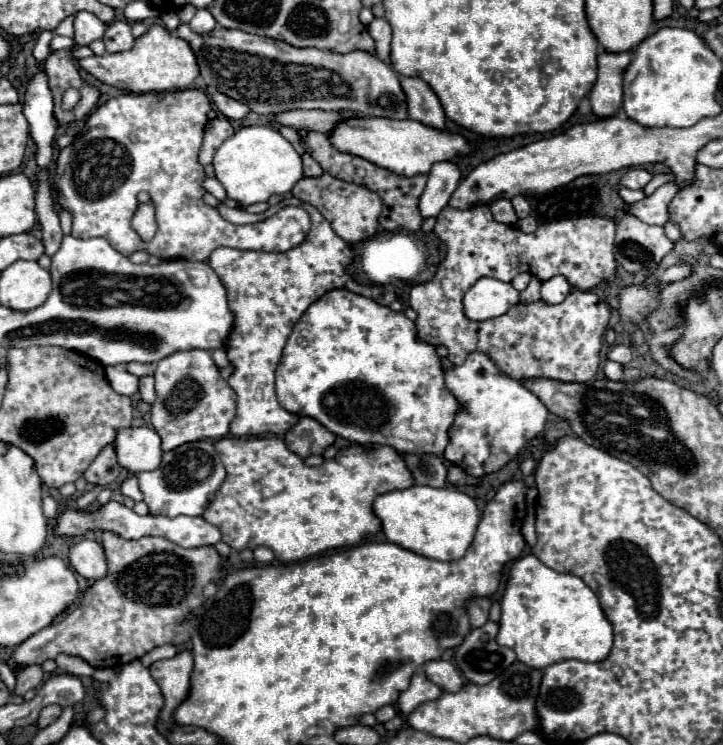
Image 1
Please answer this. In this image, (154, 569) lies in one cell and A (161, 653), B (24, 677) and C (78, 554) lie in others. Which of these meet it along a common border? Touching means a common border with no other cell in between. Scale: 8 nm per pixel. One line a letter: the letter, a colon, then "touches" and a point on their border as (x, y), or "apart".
A: touches (156, 646)
B: touches (32, 664)
C: touches (106, 563)

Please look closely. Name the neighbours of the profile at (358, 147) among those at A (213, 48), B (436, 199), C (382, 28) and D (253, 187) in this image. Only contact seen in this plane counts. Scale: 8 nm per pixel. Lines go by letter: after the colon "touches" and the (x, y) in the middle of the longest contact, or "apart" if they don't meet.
A: touches (377, 116)
B: touches (439, 161)
C: apart
D: apart

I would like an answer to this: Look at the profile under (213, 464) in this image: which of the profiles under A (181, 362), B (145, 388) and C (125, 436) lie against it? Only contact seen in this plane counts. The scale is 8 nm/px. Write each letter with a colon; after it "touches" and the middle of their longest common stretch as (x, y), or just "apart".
A: touches (188, 442)
B: apart
C: touches (153, 469)

